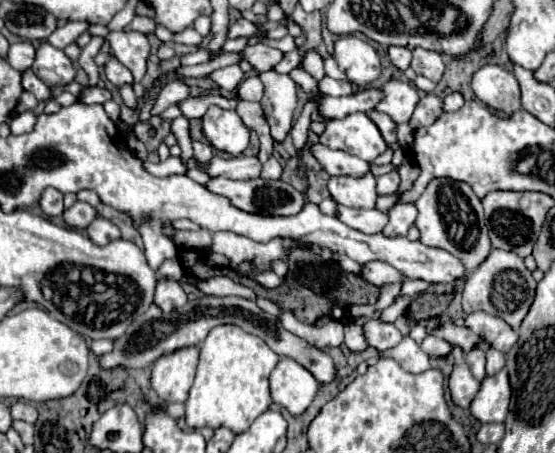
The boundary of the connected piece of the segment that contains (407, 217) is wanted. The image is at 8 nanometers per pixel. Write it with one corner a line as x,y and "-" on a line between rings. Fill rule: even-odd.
395,204
389,210
389,224
383,228
385,236
405,236
417,216
415,204

